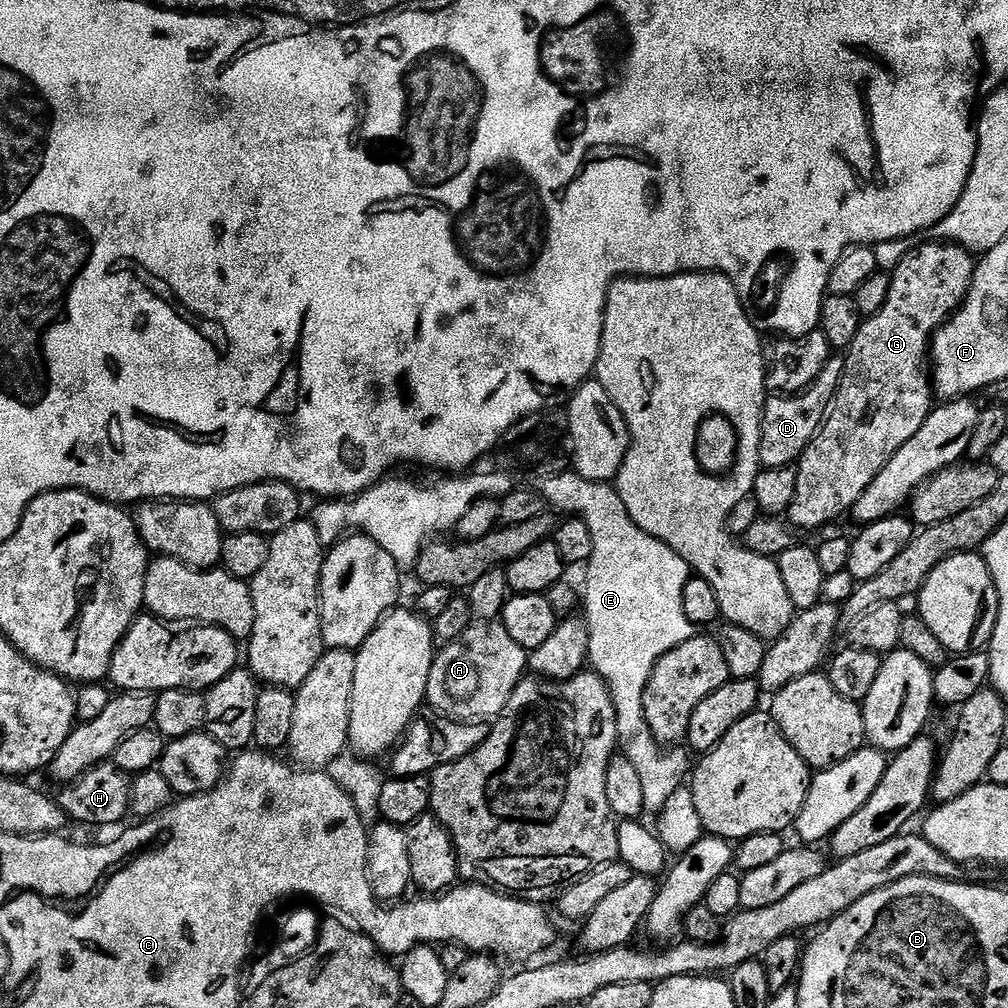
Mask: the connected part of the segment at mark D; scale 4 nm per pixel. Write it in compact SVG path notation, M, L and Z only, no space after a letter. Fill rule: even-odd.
M833 355L822 366L818 378L802 394L772 394L764 401L760 423L760 463L764 468L786 468L795 465L810 442L824 425L832 398L840 388L844 373L844 356Z

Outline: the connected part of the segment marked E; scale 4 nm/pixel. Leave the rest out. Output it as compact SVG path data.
M569 470L559 472L557 476L543 477L542 484L545 505L549 509L557 508L552 509L557 513L564 512L560 514L571 514L584 520L590 530L590 538L594 538L594 550L586 565L588 577L584 580L584 592L582 588L582 616L590 634L588 664L591 671L603 678L612 695L618 722L617 747L621 755L629 758L641 777L645 811L658 814L668 798L687 779L692 761L690 762L691 755L687 749L676 746L665 750L654 738L653 731L645 720L644 691L656 663L667 652L674 650L674 646L682 646L682 642L698 635L696 625L690 622L690 618L686 618L686 613L682 610L682 590L690 579L690 569L677 552L666 546L666 542L646 534L646 530L637 526L634 518L630 518L626 506L622 506L622 498L611 483L587 480Z

